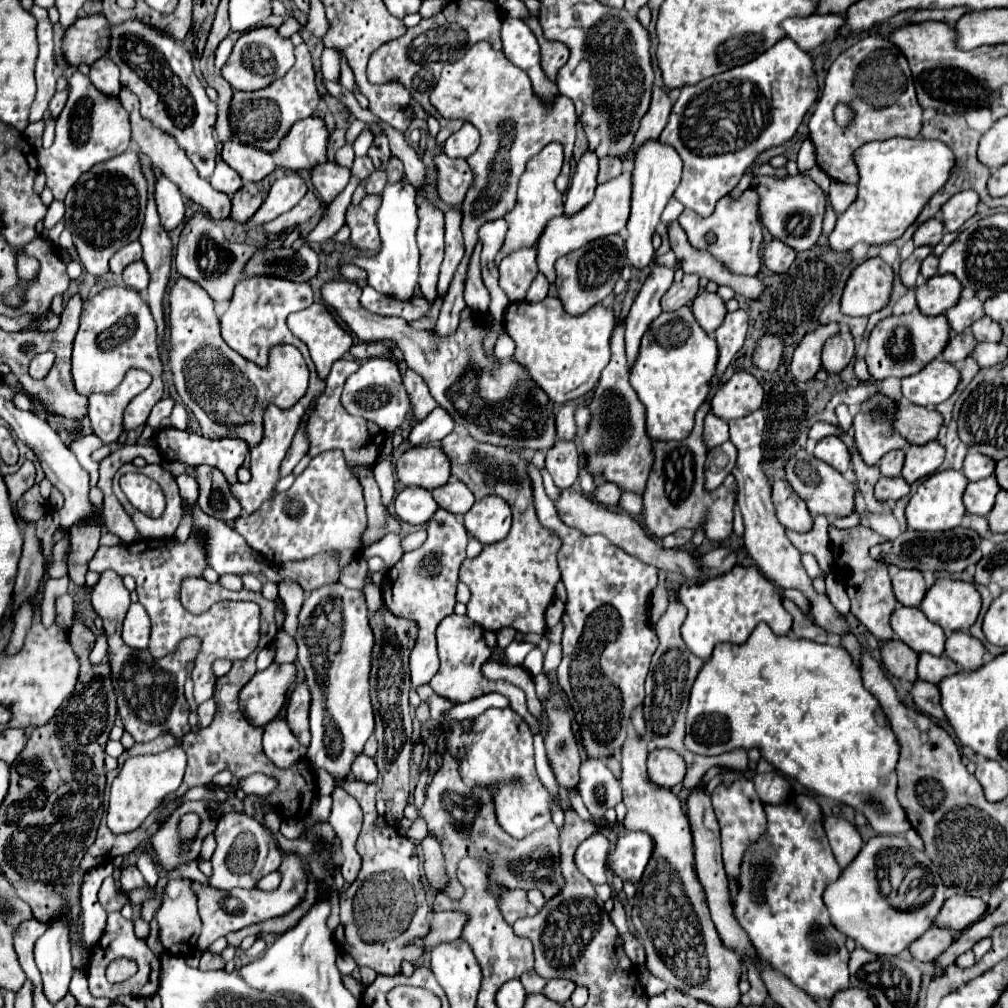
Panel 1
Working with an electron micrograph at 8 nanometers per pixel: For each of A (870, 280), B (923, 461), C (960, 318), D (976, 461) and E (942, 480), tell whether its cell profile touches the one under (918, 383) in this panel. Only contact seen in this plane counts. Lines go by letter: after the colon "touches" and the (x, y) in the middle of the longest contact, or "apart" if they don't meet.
A: apart
B: apart
C: apart
D: apart
E: apart

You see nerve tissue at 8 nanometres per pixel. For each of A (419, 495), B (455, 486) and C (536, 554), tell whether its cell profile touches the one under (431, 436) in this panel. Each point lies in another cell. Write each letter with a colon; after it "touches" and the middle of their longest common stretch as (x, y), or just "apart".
A: apart
B: apart
C: touches (447, 435)

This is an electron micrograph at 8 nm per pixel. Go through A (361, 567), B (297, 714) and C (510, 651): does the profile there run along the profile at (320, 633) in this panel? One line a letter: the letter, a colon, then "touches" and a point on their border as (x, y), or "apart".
A: touches (349, 587)
B: touches (308, 712)
C: apart

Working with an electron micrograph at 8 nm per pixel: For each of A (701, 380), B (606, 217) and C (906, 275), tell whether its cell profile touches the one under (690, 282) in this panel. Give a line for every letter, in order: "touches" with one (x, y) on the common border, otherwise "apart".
A: touches (676, 309)
B: apart
C: apart

